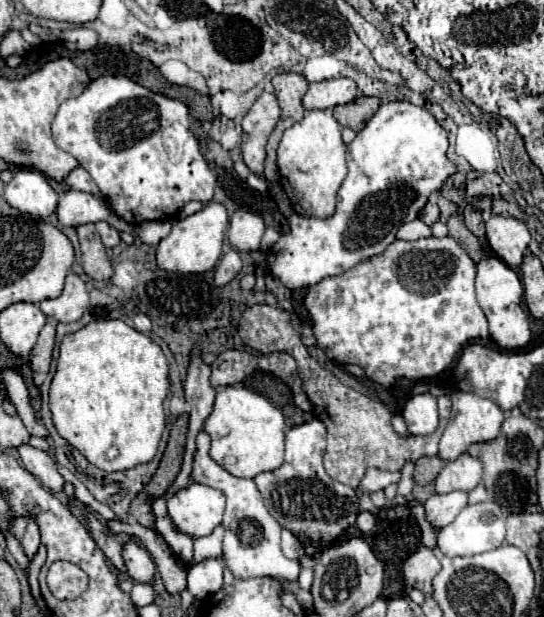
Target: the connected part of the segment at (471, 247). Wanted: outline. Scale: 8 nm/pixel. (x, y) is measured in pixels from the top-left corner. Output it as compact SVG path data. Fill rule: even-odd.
M461 213L451 215L449 221L447 221L447 227L449 227L449 235L467 251L467 255L469 255L475 263L479 263L479 261L483 259L483 251L481 251L481 247L479 247L477 237L465 227Z

